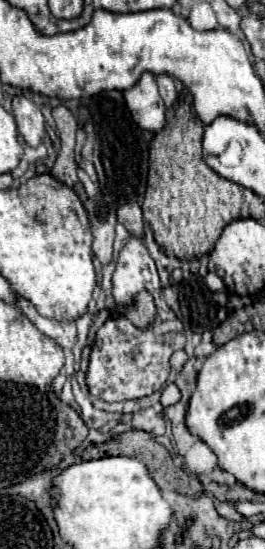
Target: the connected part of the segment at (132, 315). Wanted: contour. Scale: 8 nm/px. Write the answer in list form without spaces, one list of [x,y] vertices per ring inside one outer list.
[[[144,291],[136,297],[132,307],[116,307],[116,311],[124,313],[136,327],[143,329],[151,324],[154,317],[156,317],[154,297],[148,291]]]

